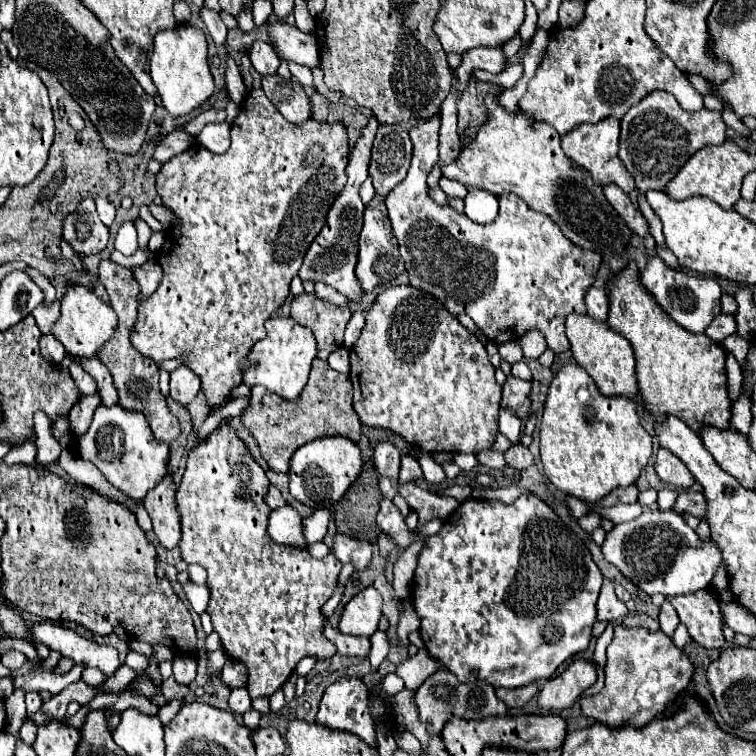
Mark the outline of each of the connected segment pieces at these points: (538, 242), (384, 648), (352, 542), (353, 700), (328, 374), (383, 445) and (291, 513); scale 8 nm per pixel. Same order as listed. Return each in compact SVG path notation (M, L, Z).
M440 116L418 122L410 128L410 138L414 142L414 156L408 176L386 196L388 218L394 228L394 236L400 244L400 256L406 264L410 284L436 296L450 314L468 314L480 332L494 344L518 340L528 330L540 330L552 352L566 352L570 342L564 334L564 320L570 312L586 314L584 294L594 282L600 268L600 254L592 250L578 250L572 242L562 238L558 226L542 214L532 210L520 196L504 192L500 196L500 212L492 224L476 224L466 214L452 210L450 206L440 206L426 194L426 178L432 166L438 162L438 130Z
M376 632L372 638L372 650L370 650L370 664L372 664L372 672L378 672L378 666L382 664L382 660L386 658L388 654L388 638L386 638L386 632Z
M338 534L334 538L332 554L336 554L338 560L342 560L342 564L354 562L356 572L360 572L370 562L370 544L358 542L356 538L346 538L346 534Z
M342 678L326 688L322 702L320 702L316 722L330 730L356 734L368 745L376 747L376 726L374 726L374 720L372 720L368 708L370 708L370 690L362 684L362 680L360 678Z
M316 358L312 362L310 380L300 392L298 400L284 400L264 386L254 386L250 406L242 414L244 426L256 436L262 458L276 472L288 472L292 454L306 442L324 436L344 436L354 442L360 440L360 422L352 408L352 386L346 374L340 374L328 366L328 362Z
M380 442L374 448L374 464L380 476L386 478L394 478L398 480L398 472L400 472L400 450L396 446L392 446L390 442Z
M288 504L270 512L268 534L276 544L308 548L308 542L304 538L304 530L302 530L302 516Z

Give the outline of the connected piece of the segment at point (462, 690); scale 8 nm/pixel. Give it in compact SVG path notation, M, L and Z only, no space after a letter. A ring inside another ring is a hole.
M442 668L424 680L424 684L414 694L414 702L420 710L420 720L426 724L428 732L434 736L440 736L442 726L454 716L466 718L466 720L482 720L488 716L504 716L508 712L506 704L496 698L494 686L490 686L488 682L462 684L462 682L458 682L458 678L452 672L442 670Z

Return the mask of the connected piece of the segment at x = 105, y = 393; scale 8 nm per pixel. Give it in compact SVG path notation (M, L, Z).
M68 354L76 364L80 364L94 380L98 386L98 396L102 406L112 406L118 402L118 394L114 390L114 382L110 378L110 372L106 370L106 366L102 366L102 362L98 362L98 358L86 358L86 356L72 356Z

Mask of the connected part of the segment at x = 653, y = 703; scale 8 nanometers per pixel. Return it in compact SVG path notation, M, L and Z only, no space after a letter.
M616 624L614 640L606 652L606 686L596 696L580 698L582 714L610 728L642 728L656 714L664 712L666 704L690 684L692 672L694 666L688 656L676 648L672 638L662 630L650 632L646 628L626 628Z

